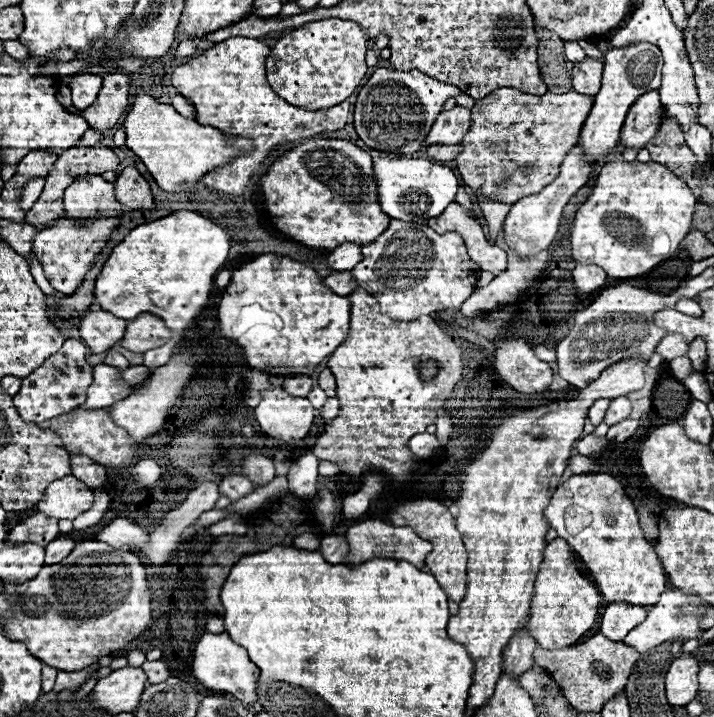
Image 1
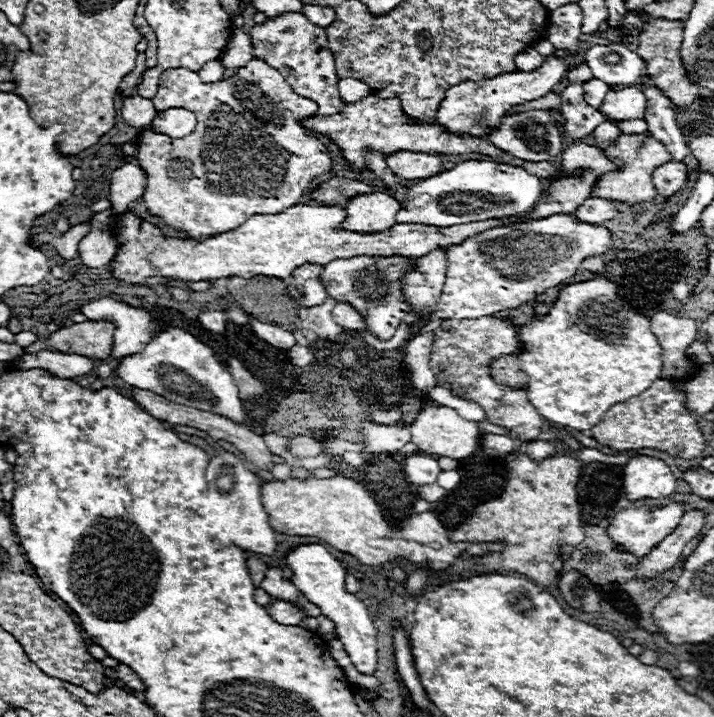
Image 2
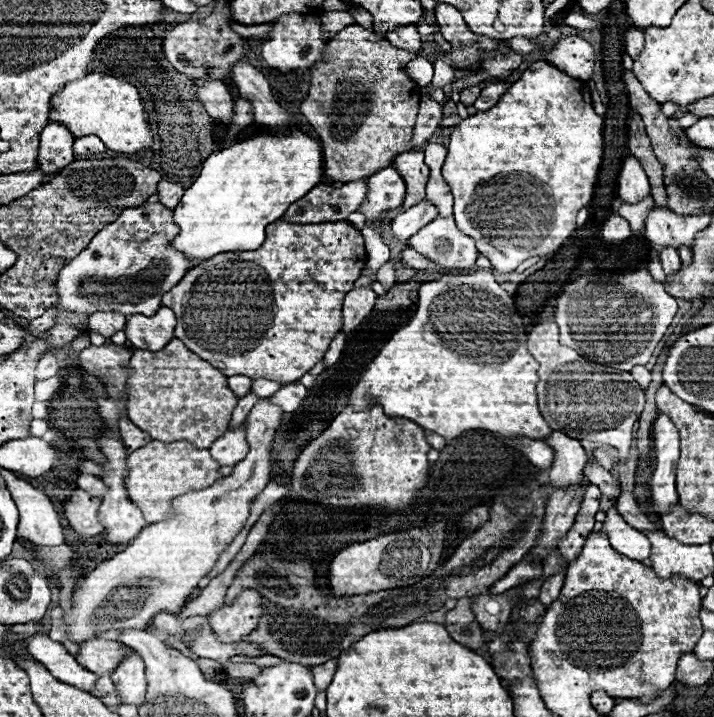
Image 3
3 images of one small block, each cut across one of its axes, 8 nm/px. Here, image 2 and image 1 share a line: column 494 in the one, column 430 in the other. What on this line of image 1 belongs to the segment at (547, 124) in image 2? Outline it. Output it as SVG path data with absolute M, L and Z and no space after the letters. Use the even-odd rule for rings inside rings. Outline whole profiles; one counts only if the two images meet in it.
M454 106L452 110L442 110L434 126L430 128L426 136L426 146L448 146L448 144L460 144L462 138L468 134L472 126L472 116L470 108Z

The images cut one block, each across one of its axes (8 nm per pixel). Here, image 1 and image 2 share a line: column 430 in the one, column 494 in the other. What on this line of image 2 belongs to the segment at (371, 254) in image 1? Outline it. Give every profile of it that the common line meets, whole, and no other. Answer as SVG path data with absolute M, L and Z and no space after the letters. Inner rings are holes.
M554 214L536 222L524 222L524 224L486 230L474 238L468 238L464 244L450 246L450 250L446 250L448 276L446 276L446 284L440 294L440 300L436 304L434 318L442 318L442 320L482 318L500 310L518 308L520 304L532 300L534 296L546 292L548 288L566 284L566 278L574 276L578 266L586 258L602 256L610 250L614 250L614 240L612 240L612 232L604 224L590 226L588 222L578 222L568 214Z

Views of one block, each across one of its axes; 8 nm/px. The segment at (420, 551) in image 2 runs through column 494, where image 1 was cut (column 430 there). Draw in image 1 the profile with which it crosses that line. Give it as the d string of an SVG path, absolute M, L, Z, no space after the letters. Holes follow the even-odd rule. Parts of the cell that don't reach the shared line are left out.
M364 520L360 524L354 524L347 529L345 535L350 550L344 558L344 564L362 564L372 558L394 558L408 560L416 568L424 568L424 560L432 550L432 544L428 540L422 540L412 528L392 526L380 520Z

